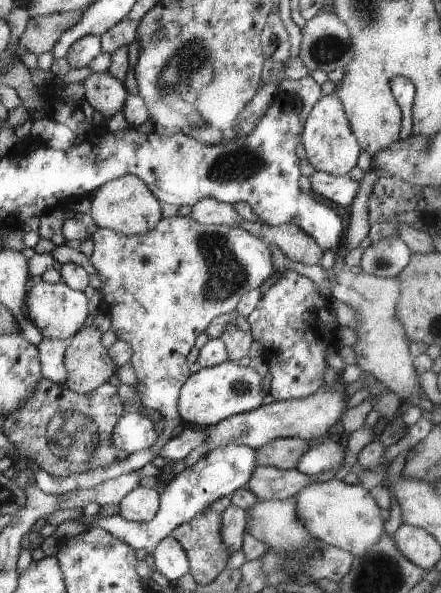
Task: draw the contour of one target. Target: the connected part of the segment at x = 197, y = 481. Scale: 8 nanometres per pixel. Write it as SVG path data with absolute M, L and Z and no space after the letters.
M230 444L213 449L209 454L188 465L179 475L170 477L168 486L164 492L160 492L162 502L158 515L148 523L128 521L120 514L100 518L90 518L89 524L93 527L100 527L113 536L119 538L126 544L131 545L135 550L144 549L147 553L153 554L158 544L167 537L173 535L174 530L184 524L191 522L197 515L206 508L210 508L212 502L226 496L231 497L236 490L243 489L250 483L258 465L258 450L242 444Z

